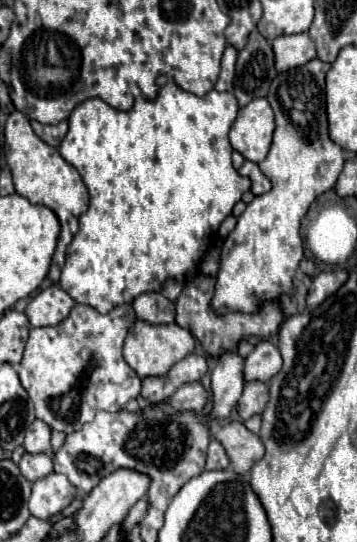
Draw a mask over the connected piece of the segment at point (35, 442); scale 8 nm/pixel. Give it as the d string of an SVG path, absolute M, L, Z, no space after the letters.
M35 420L29 426L29 432L25 434L25 442L23 448L27 454L39 454L39 452L49 452L49 438L51 438L51 430L45 422Z

